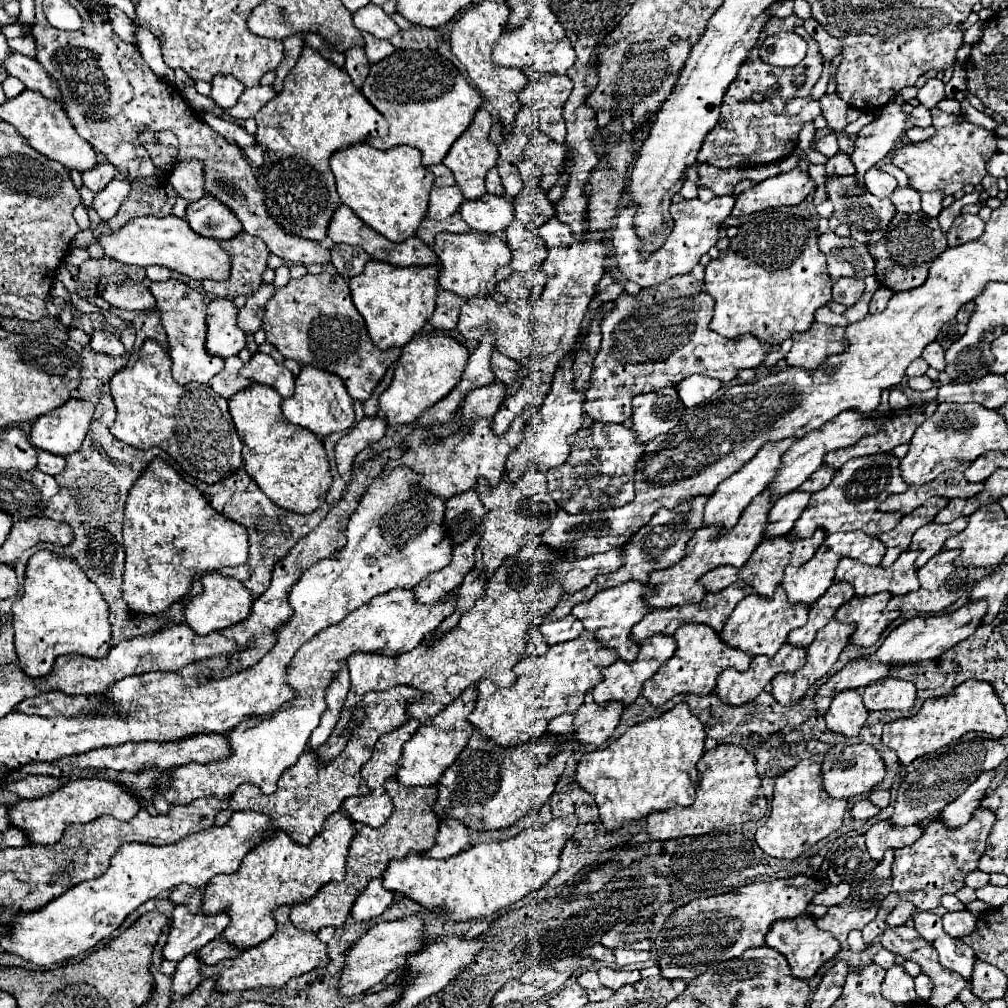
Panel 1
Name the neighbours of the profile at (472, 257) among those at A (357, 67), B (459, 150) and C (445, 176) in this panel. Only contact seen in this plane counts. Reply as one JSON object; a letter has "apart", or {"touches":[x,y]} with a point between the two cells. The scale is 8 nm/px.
{"A":"apart","B":"apart","C":"apart"}

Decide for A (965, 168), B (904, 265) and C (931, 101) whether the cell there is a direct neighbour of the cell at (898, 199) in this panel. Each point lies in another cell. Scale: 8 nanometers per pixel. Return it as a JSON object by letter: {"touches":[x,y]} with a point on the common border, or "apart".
{"A":{"touches":[914,189]},"B":{"touches":[908,213]},"C":"apart"}

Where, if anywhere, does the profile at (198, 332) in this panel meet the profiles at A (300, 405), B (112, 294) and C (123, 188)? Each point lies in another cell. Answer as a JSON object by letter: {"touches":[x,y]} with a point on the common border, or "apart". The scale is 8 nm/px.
{"A":"apart","B":{"touches":[154,297]},"C":"apart"}

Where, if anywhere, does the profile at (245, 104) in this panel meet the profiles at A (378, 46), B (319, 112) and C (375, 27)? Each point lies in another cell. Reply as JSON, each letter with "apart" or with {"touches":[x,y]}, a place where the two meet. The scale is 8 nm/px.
{"A":"apart","B":{"touches":[265,105]},"C":"apart"}

